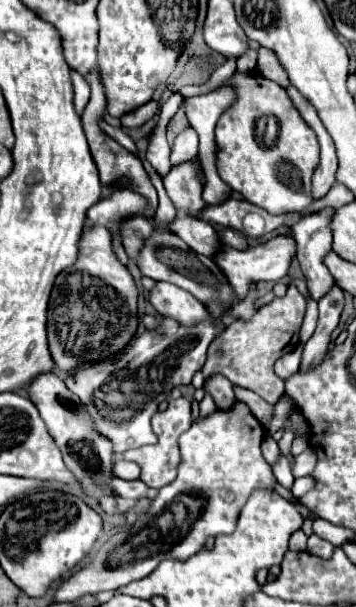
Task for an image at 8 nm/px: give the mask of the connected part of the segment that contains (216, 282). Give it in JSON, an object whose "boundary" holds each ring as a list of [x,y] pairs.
{"boundary":[[[155,229],[153,235],[149,237],[149,243],[145,243],[145,247],[141,247],[141,259],[137,259],[137,267],[141,269],[143,277],[175,283],[177,287],[189,291],[203,303],[209,299],[221,299],[221,301],[231,299],[231,285],[227,283],[227,279],[219,271],[219,267],[213,263],[213,259],[195,253],[175,233]]]}

